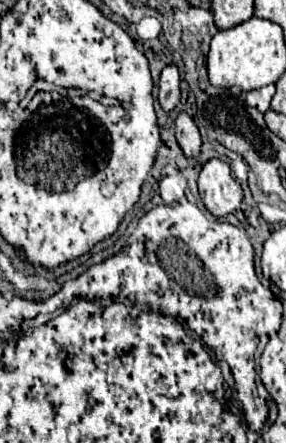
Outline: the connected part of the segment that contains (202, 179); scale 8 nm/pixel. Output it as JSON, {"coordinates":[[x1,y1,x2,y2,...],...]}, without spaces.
{"coordinates":[[210,159,198,177,200,197,204,207,216,215,226,217,240,209,244,193,240,183,232,177,232,171,226,161,222,159]]}

